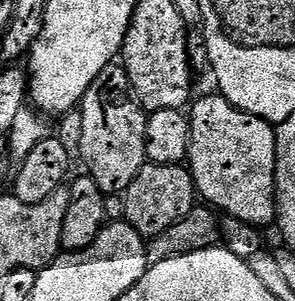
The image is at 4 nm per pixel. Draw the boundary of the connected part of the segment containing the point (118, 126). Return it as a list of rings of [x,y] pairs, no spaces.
[[[110,66],[94,78],[80,112],[80,156],[87,175],[105,194],[127,193],[148,160],[148,118],[143,103],[129,89],[132,83],[123,66]]]

